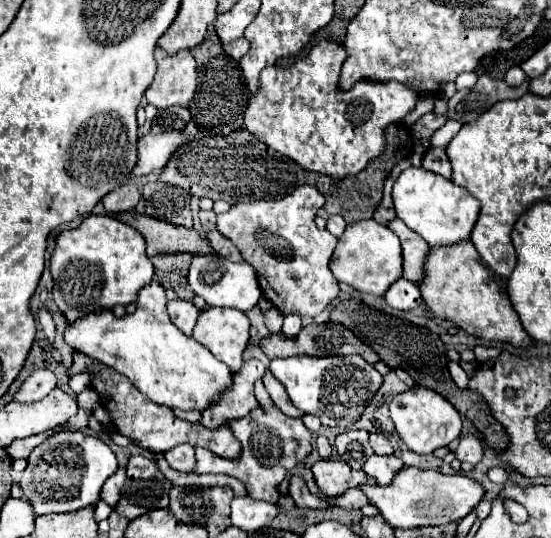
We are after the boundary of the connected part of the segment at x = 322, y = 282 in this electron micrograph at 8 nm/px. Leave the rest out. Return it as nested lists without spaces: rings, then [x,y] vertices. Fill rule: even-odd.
[[[302,185],[294,195],[276,201],[238,203],[228,213],[218,215],[218,231],[226,235],[248,261],[260,279],[262,295],[272,301],[284,315],[298,311],[300,315],[318,315],[338,297],[338,281],[328,263],[338,239],[328,231],[320,231],[314,223],[324,197],[316,187]]]

